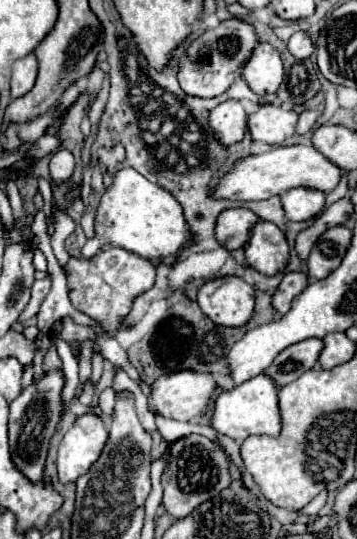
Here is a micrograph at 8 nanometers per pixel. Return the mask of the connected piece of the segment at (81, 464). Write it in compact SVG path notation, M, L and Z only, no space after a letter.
M83 414L63 436L57 456L57 472L61 482L75 482L99 458L107 440L107 424L99 414Z

